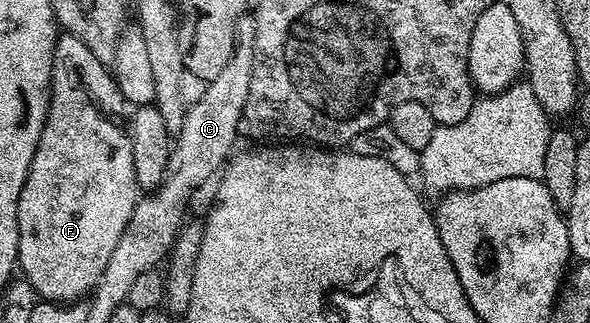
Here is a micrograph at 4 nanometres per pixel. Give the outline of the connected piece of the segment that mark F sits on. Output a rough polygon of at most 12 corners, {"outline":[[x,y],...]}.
{"outline":[[56,40],[18,268],[86,298],[141,190],[112,70]]}

